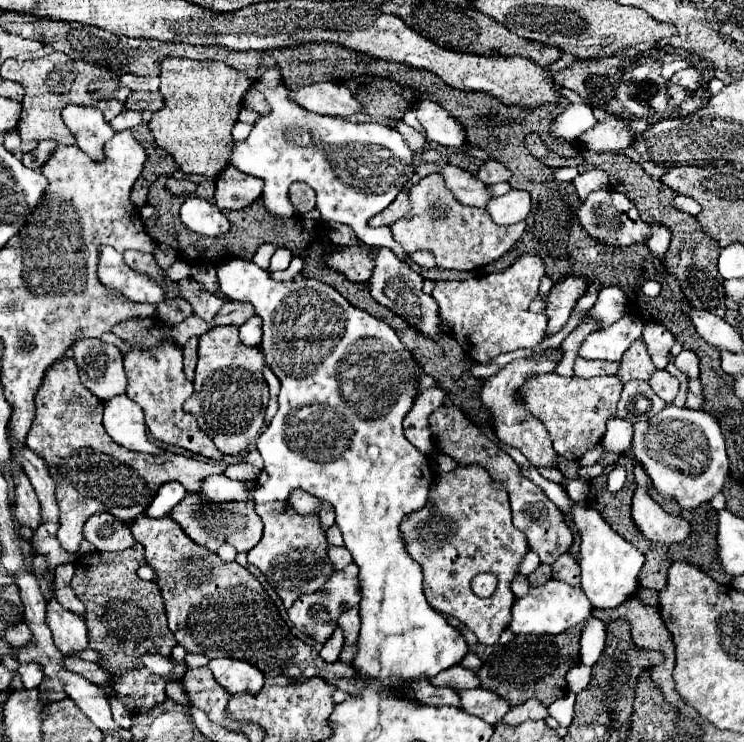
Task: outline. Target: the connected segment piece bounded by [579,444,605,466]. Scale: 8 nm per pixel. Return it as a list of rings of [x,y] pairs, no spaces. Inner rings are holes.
[[[601,444],[595,446],[595,448],[591,446],[591,448],[589,448],[581,458],[579,458],[579,464],[581,464],[581,466],[591,466],[591,464],[595,464],[603,454],[605,454],[605,450],[603,450]]]

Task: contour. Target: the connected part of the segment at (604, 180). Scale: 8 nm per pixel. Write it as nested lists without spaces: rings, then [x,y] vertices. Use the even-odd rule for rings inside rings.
[[[589,170],[589,172],[583,172],[581,176],[577,176],[577,178],[573,180],[573,184],[575,184],[575,188],[577,188],[579,198],[585,200],[585,198],[589,196],[589,192],[607,188],[609,178],[607,178],[605,170]]]

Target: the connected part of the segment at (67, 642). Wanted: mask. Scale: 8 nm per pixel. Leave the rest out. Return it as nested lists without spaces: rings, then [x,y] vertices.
[[[61,604],[47,606],[47,624],[53,632],[55,646],[61,650],[63,656],[73,656],[75,652],[83,652],[89,648],[85,620],[61,608]]]

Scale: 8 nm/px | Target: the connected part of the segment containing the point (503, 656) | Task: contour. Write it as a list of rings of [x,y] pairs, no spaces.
[[[583,626],[569,628],[561,634],[519,634],[507,646],[501,646],[491,654],[477,672],[481,688],[493,690],[497,696],[505,698],[509,706],[519,706],[529,698],[539,700],[543,706],[551,706],[557,698],[567,694],[565,674],[569,668],[579,664],[579,636]]]

